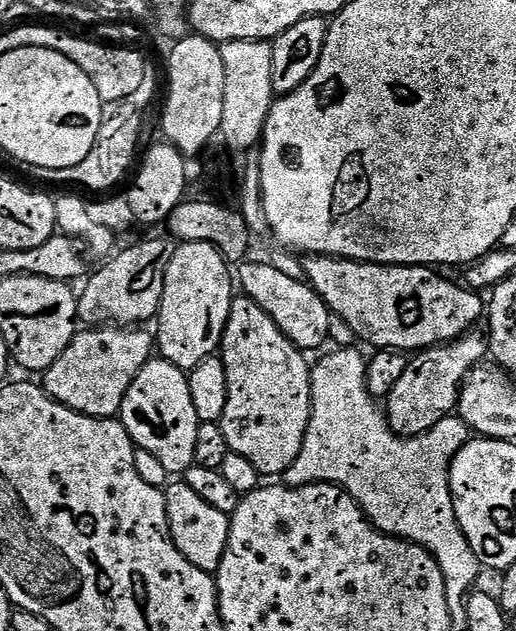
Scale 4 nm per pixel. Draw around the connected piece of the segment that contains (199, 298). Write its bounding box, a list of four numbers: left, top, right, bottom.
[157,243,233,373]

